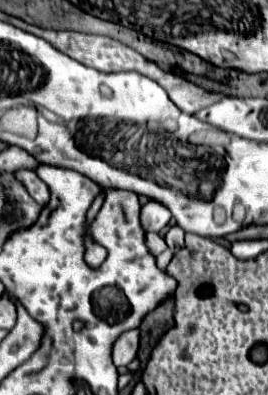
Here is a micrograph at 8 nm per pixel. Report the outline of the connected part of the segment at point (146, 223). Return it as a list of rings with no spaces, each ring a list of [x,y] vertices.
[[[147,201],[143,207],[141,207],[141,213],[139,213],[139,219],[141,219],[141,227],[145,227],[145,231],[155,231],[159,233],[161,229],[167,227],[169,219],[171,219],[171,213],[167,209],[163,209],[161,203],[155,203],[155,201]]]

